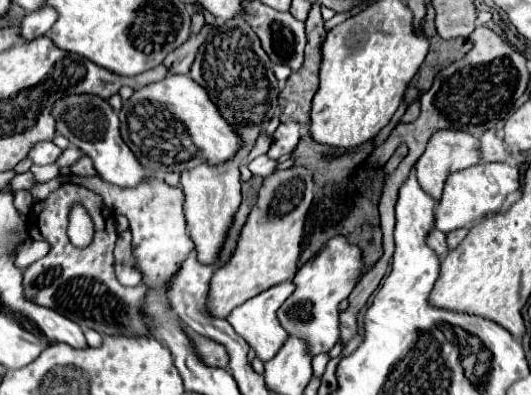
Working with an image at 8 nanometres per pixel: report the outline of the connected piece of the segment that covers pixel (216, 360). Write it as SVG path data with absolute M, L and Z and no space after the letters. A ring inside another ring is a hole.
M192 335L192 341L206 365L212 367L228 367L228 351L220 347L220 343L212 343L202 335Z

